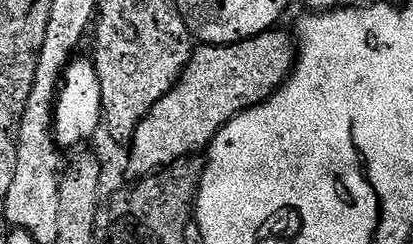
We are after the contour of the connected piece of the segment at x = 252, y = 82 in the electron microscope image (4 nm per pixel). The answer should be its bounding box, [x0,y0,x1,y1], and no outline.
[129,31,296,177]

